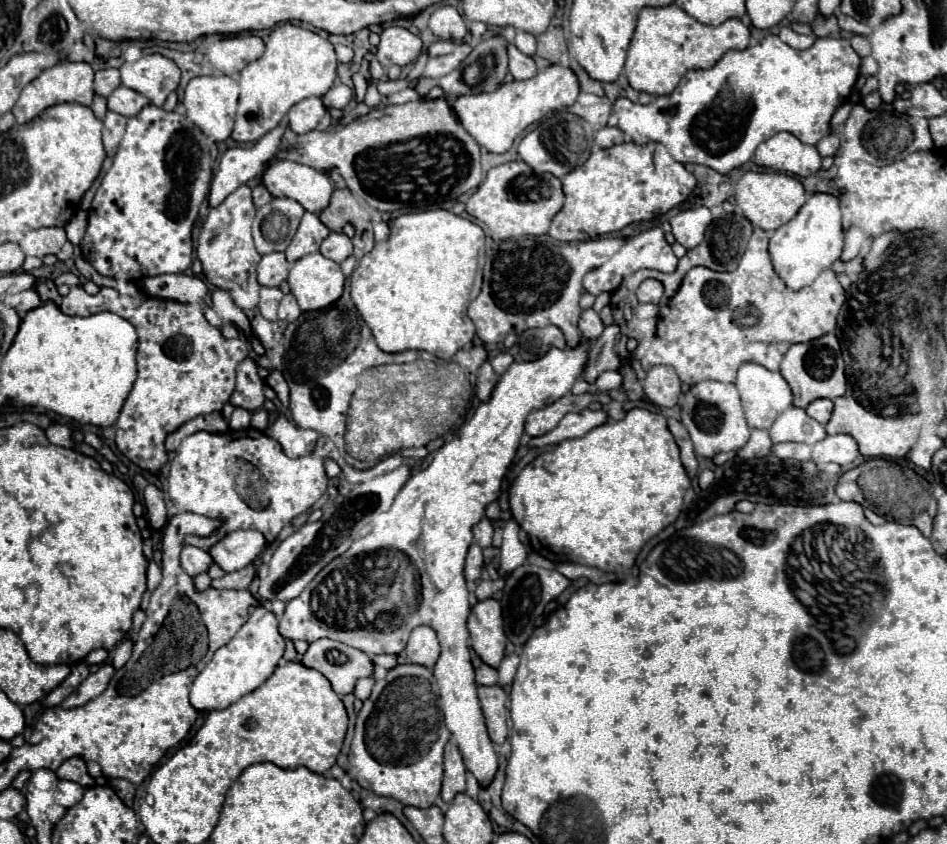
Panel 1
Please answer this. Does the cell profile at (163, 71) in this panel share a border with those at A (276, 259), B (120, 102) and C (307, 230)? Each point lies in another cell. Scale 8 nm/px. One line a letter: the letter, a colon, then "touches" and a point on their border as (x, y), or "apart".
A: apart
B: touches (136, 92)
C: apart

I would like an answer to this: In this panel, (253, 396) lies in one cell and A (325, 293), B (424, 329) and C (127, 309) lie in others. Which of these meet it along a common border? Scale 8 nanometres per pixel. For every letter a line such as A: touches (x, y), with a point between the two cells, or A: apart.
A: apart
B: apart
C: touches (234, 378)

